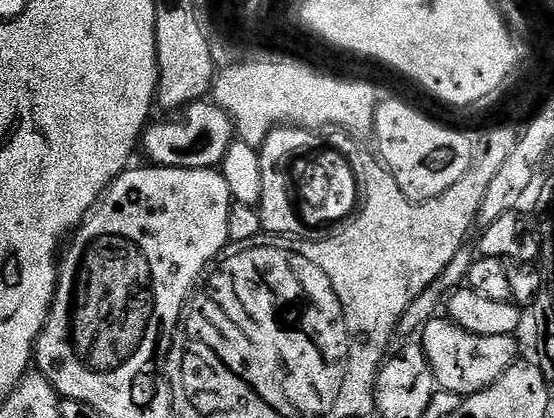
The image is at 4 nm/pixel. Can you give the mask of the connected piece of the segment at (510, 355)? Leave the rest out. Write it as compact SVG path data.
M436 315L423 326L421 344L433 367L436 386L445 392L472 397L488 389L511 365L520 360L519 345L514 336L473 335L443 315Z

